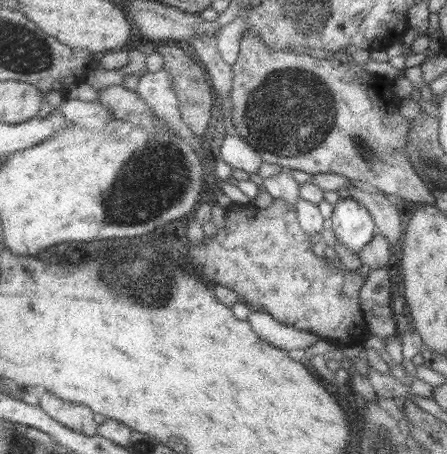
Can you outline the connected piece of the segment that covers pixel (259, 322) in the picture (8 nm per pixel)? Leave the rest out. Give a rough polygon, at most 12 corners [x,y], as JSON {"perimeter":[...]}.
{"perimeter":[[252,309],[247,322],[261,340],[285,352],[322,339]]}

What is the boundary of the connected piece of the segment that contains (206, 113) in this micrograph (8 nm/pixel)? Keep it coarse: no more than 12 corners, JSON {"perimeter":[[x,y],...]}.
{"perimeter":[[160,42],[184,124],[200,137],[212,118],[209,75],[173,42]]}

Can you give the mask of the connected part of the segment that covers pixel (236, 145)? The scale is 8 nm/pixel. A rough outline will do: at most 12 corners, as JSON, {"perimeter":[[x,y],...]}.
{"perimeter":[[236,133],[227,134],[219,157],[256,174],[264,161]]}

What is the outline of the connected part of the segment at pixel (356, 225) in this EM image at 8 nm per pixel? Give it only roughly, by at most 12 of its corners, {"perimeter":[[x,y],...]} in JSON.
{"perimeter":[[338,200],[336,238],[354,254],[378,232],[368,209]]}

